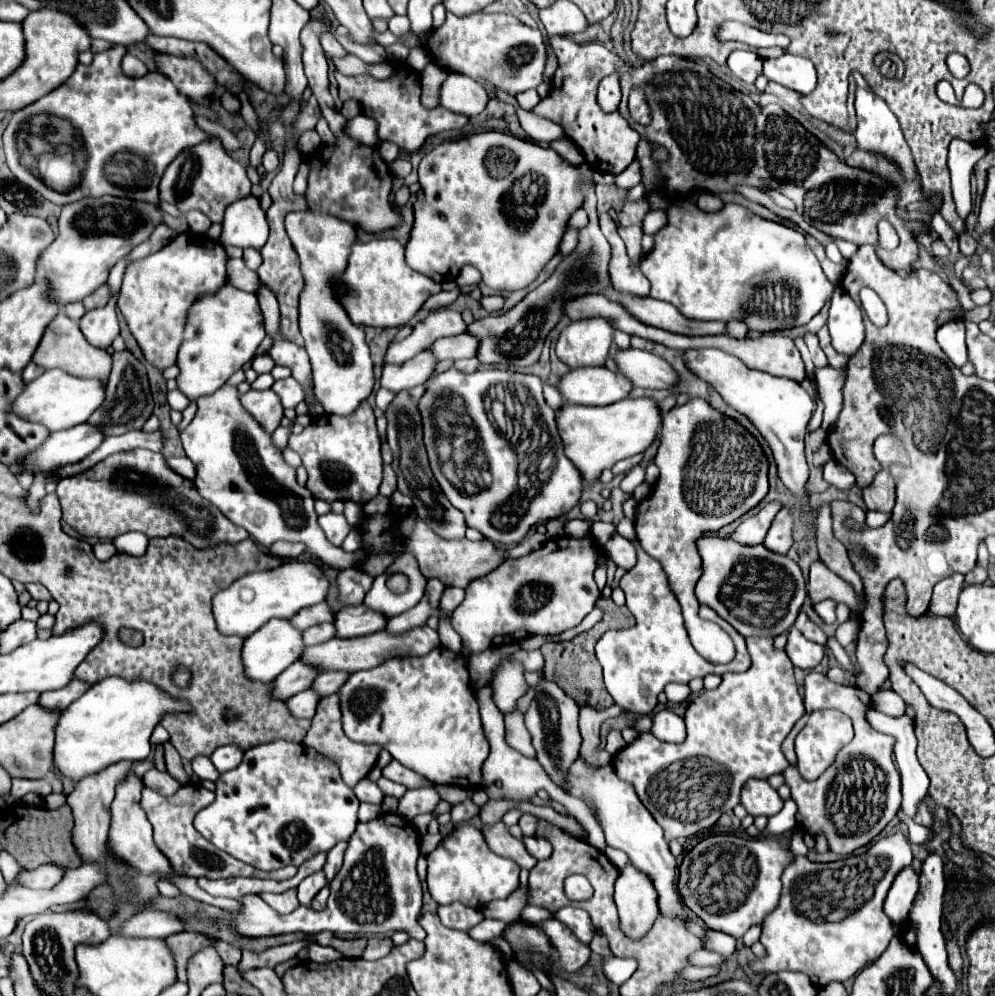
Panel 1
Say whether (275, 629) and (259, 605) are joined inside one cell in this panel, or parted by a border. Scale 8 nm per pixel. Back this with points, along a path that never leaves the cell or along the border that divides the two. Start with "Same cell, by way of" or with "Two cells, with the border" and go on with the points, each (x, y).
Two cells, with the border (245, 639), (248, 636), (254, 634), (254, 632), (257, 632), (260, 628), (263, 628), (270, 620), (290, 619)

